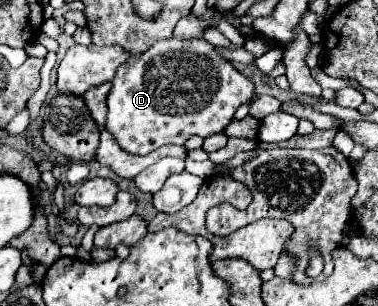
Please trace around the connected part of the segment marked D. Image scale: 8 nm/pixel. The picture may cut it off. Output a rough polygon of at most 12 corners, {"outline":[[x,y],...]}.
{"outline":[[210,42],[118,66],[106,130],[124,152],[208,138],[254,98]]}

